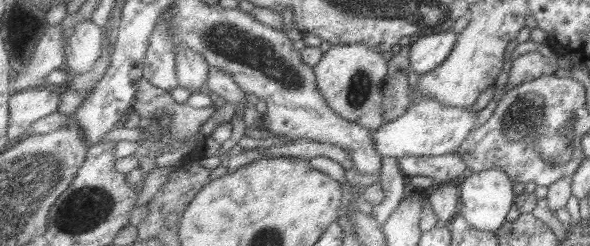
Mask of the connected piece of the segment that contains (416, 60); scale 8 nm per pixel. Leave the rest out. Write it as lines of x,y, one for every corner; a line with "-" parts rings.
454,31
420,37
419,41
410,47
411,69
420,75
434,71
448,59
459,38
460,34

